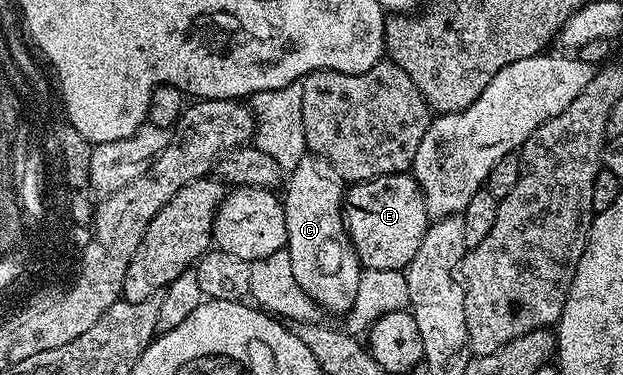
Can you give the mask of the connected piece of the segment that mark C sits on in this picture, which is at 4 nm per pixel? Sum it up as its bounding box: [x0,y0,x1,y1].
[283,154,363,314]

